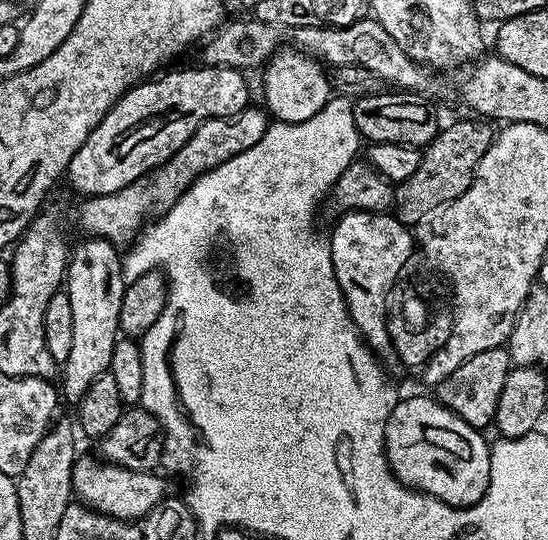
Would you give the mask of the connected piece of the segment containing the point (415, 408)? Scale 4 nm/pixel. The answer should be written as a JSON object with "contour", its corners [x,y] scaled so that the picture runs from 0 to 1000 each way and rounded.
{"contour":[[[790,733],[779,735],[748,735],[728,741],[726,750],[715,761],[715,769],[704,785],[704,848],[712,859],[712,869],[734,896],[748,906],[759,906],[766,913],[779,913],[796,924],[803,924],[819,935],[834,935],[849,939],[852,935],[865,935],[887,913],[887,904],[894,893],[894,824],[891,817],[880,811],[881,804],[874,796],[865,794],[854,783],[847,783],[847,776],[839,776],[825,761],[818,761],[818,754],[810,754]]]}

